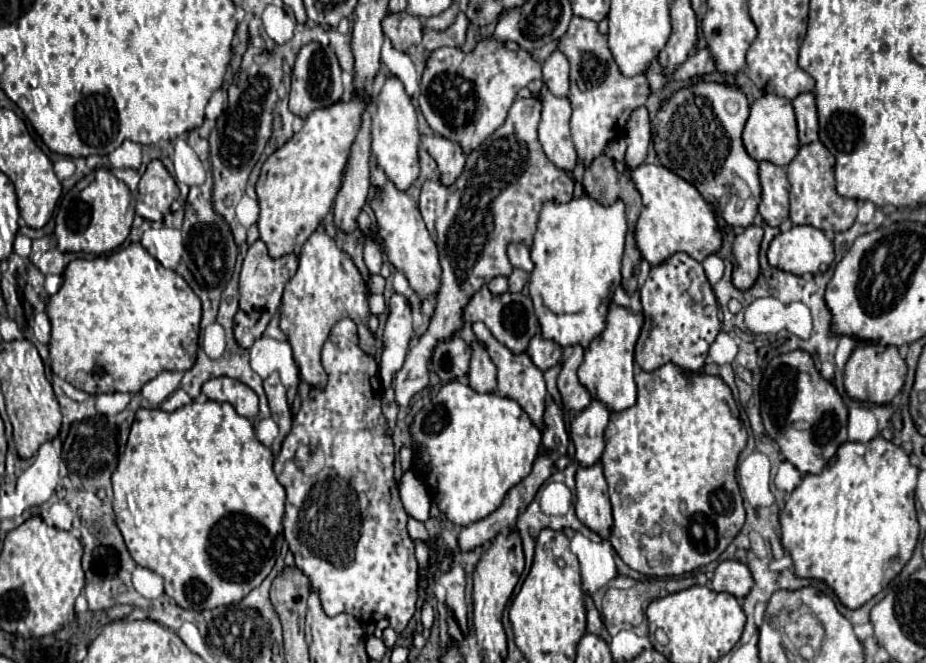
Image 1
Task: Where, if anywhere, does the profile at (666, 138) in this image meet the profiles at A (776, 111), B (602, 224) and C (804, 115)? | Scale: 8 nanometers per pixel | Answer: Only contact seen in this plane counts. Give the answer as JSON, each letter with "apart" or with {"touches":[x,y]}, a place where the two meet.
{"A":{"touches":[742,137]},"B":"apart","C":"apart"}

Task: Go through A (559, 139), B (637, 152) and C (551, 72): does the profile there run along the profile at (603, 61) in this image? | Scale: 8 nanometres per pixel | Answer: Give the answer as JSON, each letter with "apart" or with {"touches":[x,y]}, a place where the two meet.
{"A":{"touches":[570,131]},"B":{"touches":[628,119]},"C":{"touches":[569,68]}}

